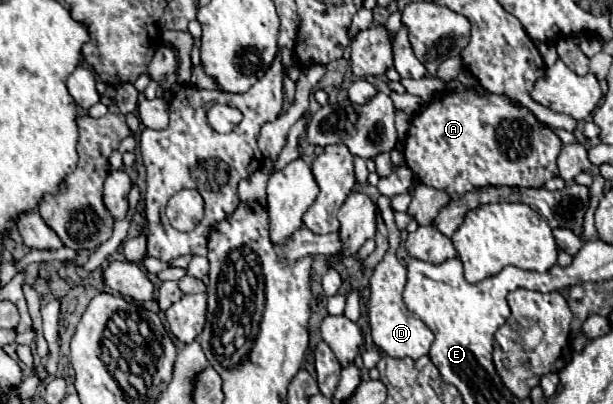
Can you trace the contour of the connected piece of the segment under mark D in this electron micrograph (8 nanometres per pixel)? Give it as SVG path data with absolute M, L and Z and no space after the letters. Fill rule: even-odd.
M379 195L377 205L381 209L381 217L389 229L389 251L385 253L383 261L375 267L375 273L371 277L371 299L369 299L369 325L371 325L371 335L375 345L391 355L391 357L411 357L411 359L419 359L423 355L429 355L429 347L433 343L433 333L431 329L417 319L413 313L409 313L405 301L403 301L403 289L405 289L405 281L407 281L407 269L397 261L395 257L395 249L399 243L399 229L395 227L393 221L393 209L391 209L391 199L385 195Z

